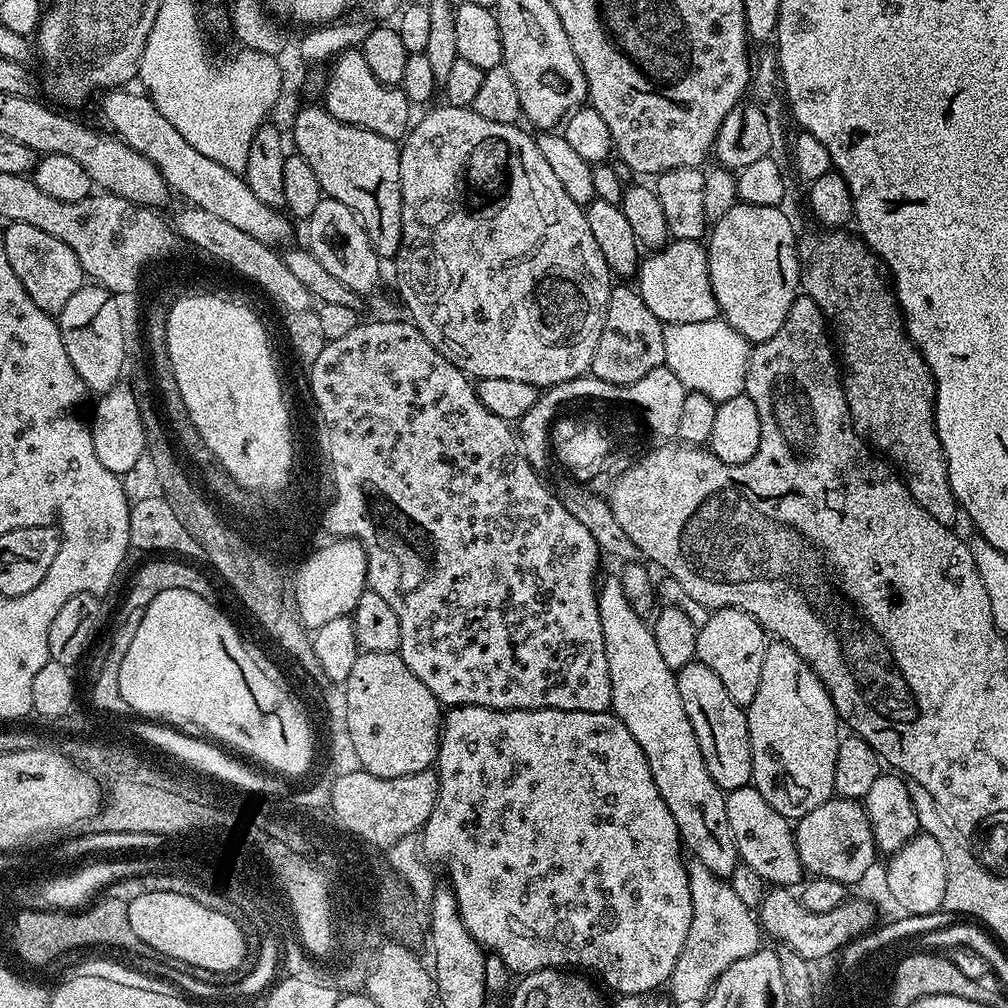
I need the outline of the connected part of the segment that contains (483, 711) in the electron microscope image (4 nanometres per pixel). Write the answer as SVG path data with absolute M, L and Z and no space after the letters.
M482 706L449 707L442 716L440 749L436 752L434 771L440 785L434 810L430 810L430 818L422 829L423 855L432 864L434 862L444 867L449 880L447 883L456 895L462 922L481 948L493 956L500 956L512 974L527 974L543 968L589 968L593 977L601 976L604 979L605 989L613 988L620 996L643 997L644 992L663 989L667 985L674 962L678 962L678 954L682 954L686 934L690 934L692 903L688 865L685 857L680 857L682 845L674 814L666 810L666 802L662 802L662 794L658 794L658 786L654 786L650 762L646 762L642 746L634 742L634 734L626 730L616 715L611 711L571 712L553 708L495 712Z

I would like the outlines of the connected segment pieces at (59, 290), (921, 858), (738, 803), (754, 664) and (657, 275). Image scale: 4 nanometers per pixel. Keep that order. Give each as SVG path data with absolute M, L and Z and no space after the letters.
M9 223L5 228L8 229L4 232L2 251L14 274L18 274L18 282L26 286L26 294L34 298L34 306L38 306L43 312L58 314L86 283L84 271L74 250L70 250L66 242L46 234L46 230L38 230L38 226Z
M920 832L887 857L888 873L884 880L888 883L888 892L892 900L901 908L901 913L909 916L930 915L944 907L946 898L946 854L938 846L938 838Z
M751 786L735 788L725 795L724 801L737 857L757 874L762 874L765 885L795 889L805 879L806 873L798 858L796 834L790 821L778 814L778 810L774 810L770 802L766 802L766 798L762 798L762 794L758 794L758 790Z
M717 608L705 624L699 625L696 633L696 660L710 666L718 678L722 678L722 686L726 686L726 694L734 698L739 708L747 709L750 702L754 702L754 694L758 694L758 678L762 678L762 658L766 647L766 633L762 625L746 610L737 608Z
M673 239L663 248L645 255L640 261L634 280L642 302L650 306L650 311L665 326L710 322L720 316L720 307L710 284L708 249L699 240Z

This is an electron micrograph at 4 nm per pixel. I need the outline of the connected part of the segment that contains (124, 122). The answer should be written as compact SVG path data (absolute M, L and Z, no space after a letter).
M119 88L105 91L102 112L118 138L157 166L171 191L177 191L193 207L225 219L230 226L243 230L268 247L280 248L292 242L293 221L285 213L262 203L259 193L250 188L241 173L227 170L226 166L199 154L145 93L132 90Z

